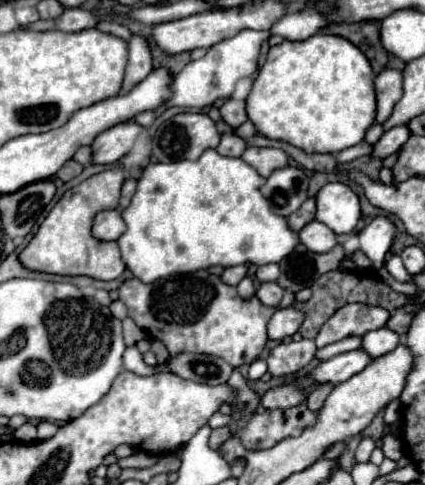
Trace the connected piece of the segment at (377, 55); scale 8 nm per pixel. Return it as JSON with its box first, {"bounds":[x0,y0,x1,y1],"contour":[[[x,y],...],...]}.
{"bounds":[322,22,406,74],"contour":[[[338,22],[338,24],[328,24],[322,32],[326,34],[336,34],[346,40],[350,40],[354,46],[358,46],[364,56],[370,60],[374,74],[386,70],[386,68],[398,68],[400,72],[404,70],[406,62],[398,60],[390,52],[384,50],[380,44],[380,22]]]}

